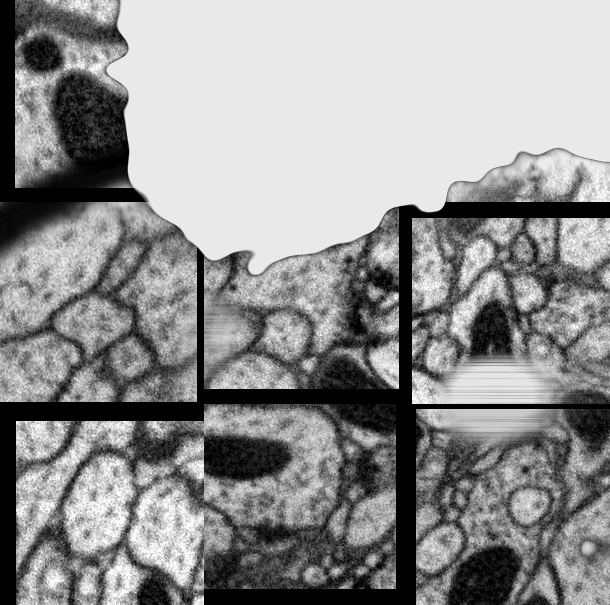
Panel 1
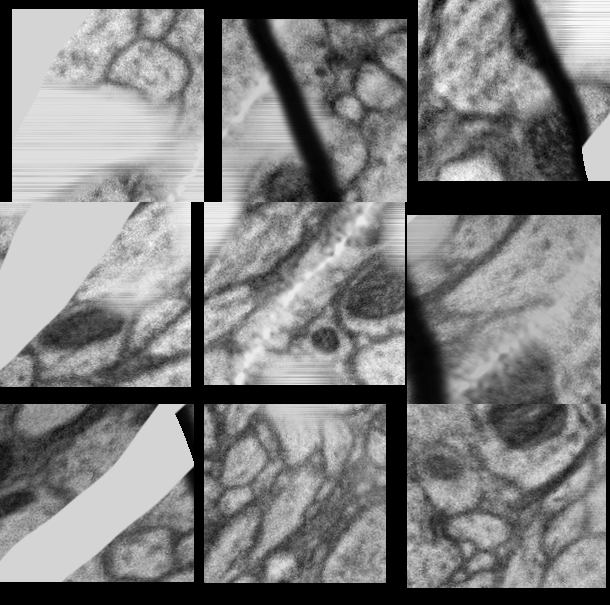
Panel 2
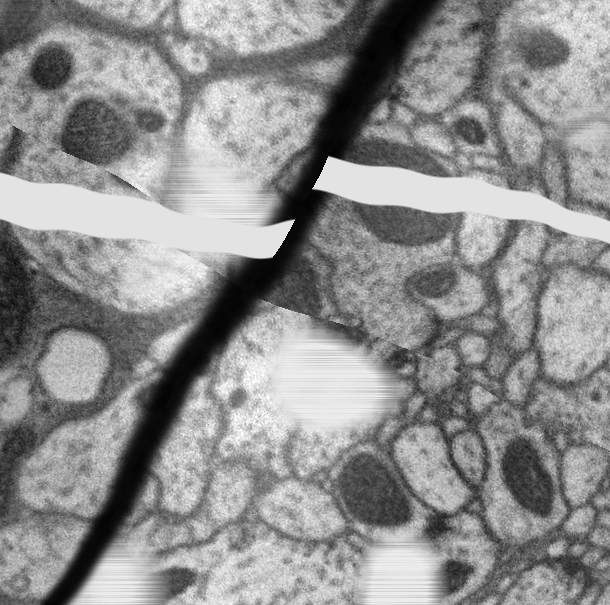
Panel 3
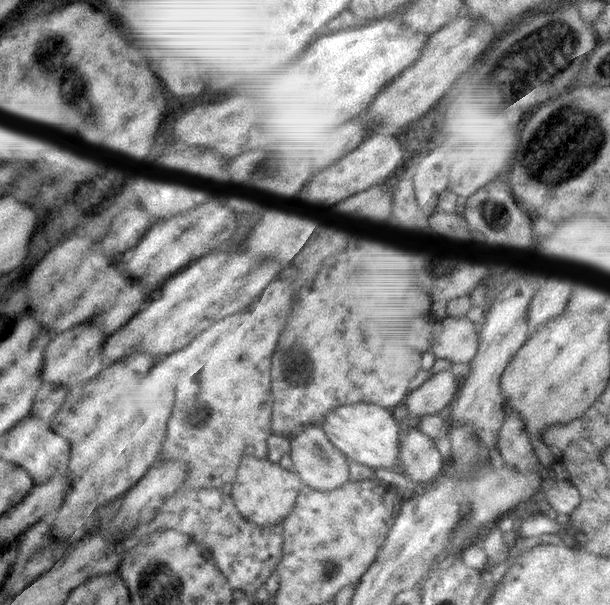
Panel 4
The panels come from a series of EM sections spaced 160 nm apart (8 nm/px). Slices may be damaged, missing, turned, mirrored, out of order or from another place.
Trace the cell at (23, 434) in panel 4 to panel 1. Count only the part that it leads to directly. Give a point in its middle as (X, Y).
(91, 325)

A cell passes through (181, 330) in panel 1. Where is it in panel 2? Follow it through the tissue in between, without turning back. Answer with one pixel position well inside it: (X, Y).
(227, 59)

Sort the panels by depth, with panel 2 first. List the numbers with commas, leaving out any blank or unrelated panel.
2, 4, 3, 1

